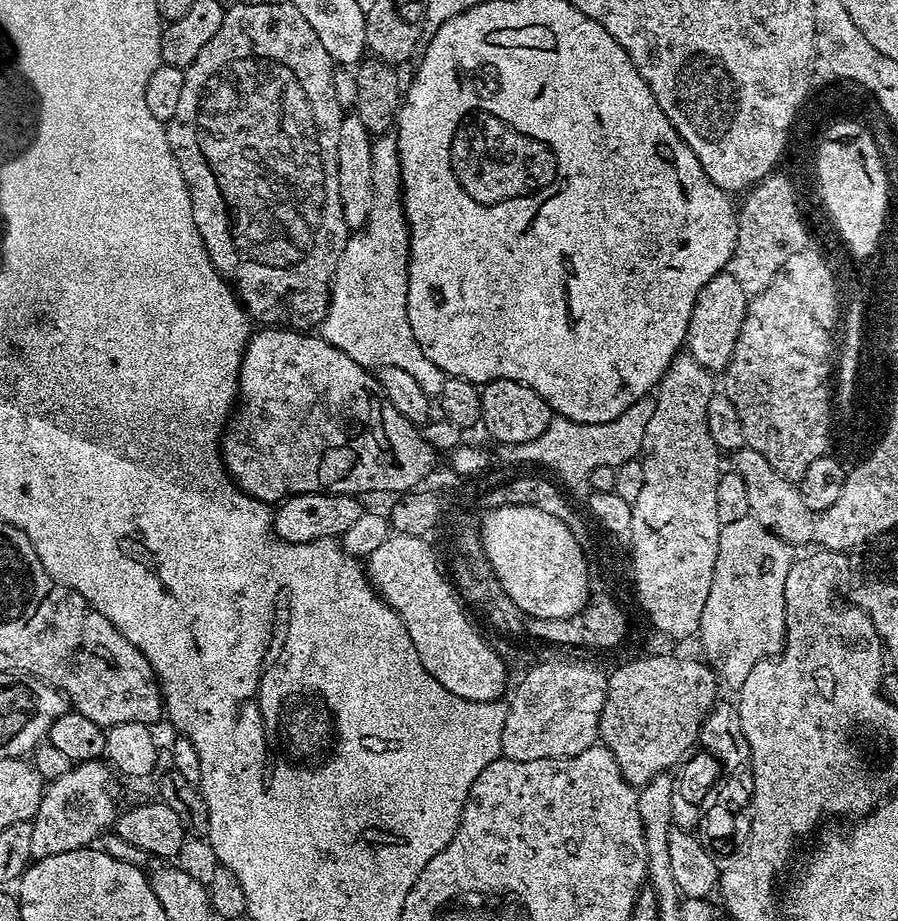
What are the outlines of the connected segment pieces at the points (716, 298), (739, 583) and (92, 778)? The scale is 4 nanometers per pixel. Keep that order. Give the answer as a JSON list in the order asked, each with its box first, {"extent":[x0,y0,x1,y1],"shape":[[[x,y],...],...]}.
[{"extent":[685,270,749,372],"shape":[[[726,270],[712,277],[700,288],[687,322],[685,349],[703,368],[720,372],[728,365],[732,344],[744,321],[744,311],[748,309],[749,299],[749,293],[744,292],[742,286],[738,286],[738,281]]]},{"extent":[698,518,794,686],"shape":[[[745,518],[730,522],[720,529],[718,552],[714,562],[710,592],[700,614],[698,641],[704,651],[703,659],[721,681],[738,686],[754,670],[760,660],[781,655],[784,646],[784,619],[782,618],[782,586],[788,569],[794,563],[791,539],[783,540],[766,530],[757,520]]]},{"extent":[30,759,118,860],"shape":[[[103,759],[81,760],[73,763],[57,780],[44,789],[44,797],[32,817],[30,850],[37,860],[50,854],[66,854],[70,850],[87,848],[92,840],[107,833],[118,815],[116,800],[112,797],[114,772]]]}]

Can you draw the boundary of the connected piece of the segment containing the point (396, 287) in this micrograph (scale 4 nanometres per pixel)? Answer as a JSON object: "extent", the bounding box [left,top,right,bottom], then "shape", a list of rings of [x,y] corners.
{"extent":[318,134,445,398],"shape":[[[380,134],[372,140],[372,193],[368,219],[359,230],[353,231],[340,252],[336,274],[330,289],[328,309],[318,325],[319,335],[330,342],[344,356],[351,358],[353,365],[375,369],[377,366],[398,366],[406,370],[426,390],[430,398],[440,395],[445,374],[426,354],[410,330],[410,318],[406,314],[408,293],[408,222],[404,219],[404,205],[400,190],[400,160],[396,157],[396,138],[392,134]]]}

